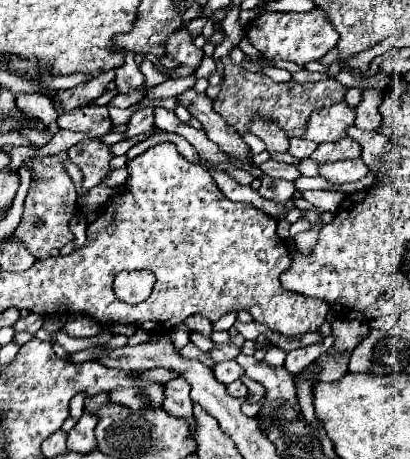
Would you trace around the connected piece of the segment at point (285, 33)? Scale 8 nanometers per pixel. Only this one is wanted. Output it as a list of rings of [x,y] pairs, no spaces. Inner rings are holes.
[[[314,7],[306,13],[278,13],[278,11],[264,11],[258,19],[248,25],[248,43],[254,45],[264,57],[272,61],[294,61],[304,65],[308,61],[322,59],[336,43],[338,31],[330,21],[326,21],[326,13],[320,7]]]

